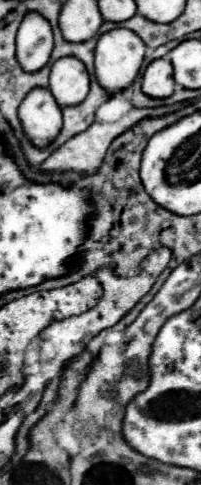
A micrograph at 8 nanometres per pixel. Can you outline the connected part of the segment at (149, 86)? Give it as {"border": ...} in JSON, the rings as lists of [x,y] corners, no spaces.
{"border":[[[167,58],[151,62],[141,76],[141,90],[149,98],[169,98],[173,94],[173,66]]]}

